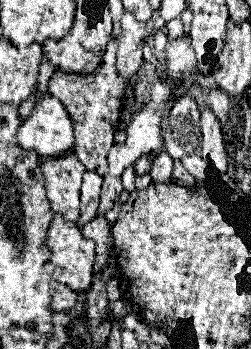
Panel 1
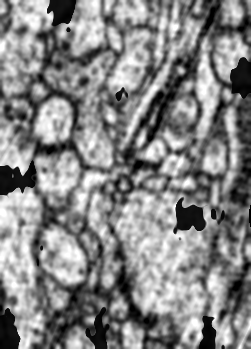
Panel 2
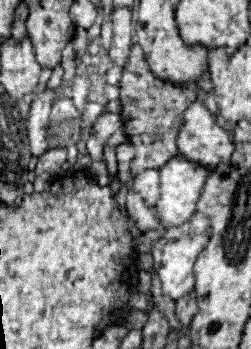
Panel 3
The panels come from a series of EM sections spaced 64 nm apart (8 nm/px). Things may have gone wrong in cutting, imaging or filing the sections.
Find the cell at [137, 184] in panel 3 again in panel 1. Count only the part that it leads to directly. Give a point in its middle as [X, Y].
[89, 192]

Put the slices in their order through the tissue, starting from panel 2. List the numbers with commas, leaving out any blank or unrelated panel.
2, 1, 3

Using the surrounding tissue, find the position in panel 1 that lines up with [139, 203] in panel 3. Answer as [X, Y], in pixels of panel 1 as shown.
[101, 202]

